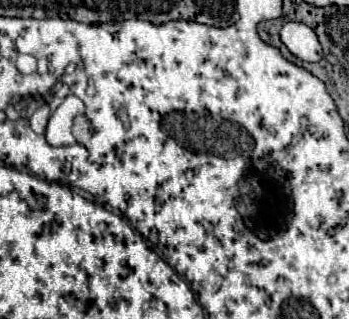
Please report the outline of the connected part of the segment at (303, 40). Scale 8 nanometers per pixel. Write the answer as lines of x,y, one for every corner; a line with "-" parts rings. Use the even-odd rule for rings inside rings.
285,23
281,29
281,41
301,61
317,63
323,57
323,49
315,31
305,23

